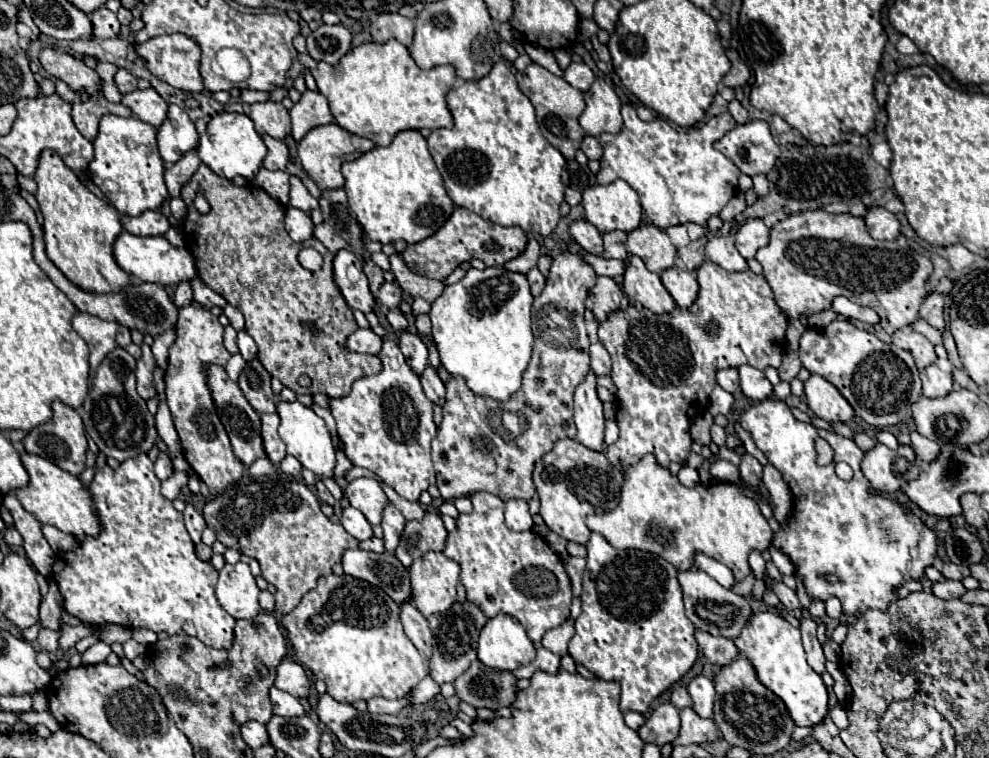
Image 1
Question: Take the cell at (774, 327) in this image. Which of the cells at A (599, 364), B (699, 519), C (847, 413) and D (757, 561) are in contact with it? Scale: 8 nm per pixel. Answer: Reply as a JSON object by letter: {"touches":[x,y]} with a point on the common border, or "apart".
{"A":{"touches":[609,355]},"B":{"touches":[642,457]},"C":"apart","D":"apart"}

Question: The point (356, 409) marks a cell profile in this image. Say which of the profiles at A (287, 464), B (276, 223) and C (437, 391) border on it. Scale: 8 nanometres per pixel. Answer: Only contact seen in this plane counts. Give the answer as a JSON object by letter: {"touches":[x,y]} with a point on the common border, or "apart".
{"A":"apart","B":{"touches":[360,379]},"C":{"touches":[424,391]}}

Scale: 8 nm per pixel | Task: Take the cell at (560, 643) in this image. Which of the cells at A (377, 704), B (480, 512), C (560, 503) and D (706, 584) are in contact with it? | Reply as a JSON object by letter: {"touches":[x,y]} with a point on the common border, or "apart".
{"A":"apart","B":{"touches":[551,629]},"C":"apart","D":"apart"}

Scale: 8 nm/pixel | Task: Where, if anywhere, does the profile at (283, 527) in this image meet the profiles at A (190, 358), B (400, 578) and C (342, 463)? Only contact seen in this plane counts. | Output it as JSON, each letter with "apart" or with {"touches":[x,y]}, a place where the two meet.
{"A":{"touches":[226,488]},"B":{"touches":[345,550]},"C":"apart"}

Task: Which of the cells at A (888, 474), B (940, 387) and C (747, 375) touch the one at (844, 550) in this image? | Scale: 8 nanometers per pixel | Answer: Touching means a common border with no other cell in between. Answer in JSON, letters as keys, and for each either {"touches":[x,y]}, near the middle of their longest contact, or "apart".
{"A":{"touches":[868,481]},"B":"apart","C":{"touches":[763,399]}}

